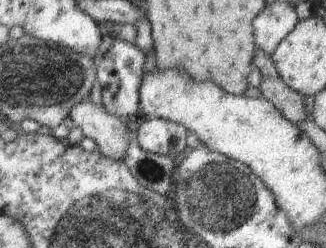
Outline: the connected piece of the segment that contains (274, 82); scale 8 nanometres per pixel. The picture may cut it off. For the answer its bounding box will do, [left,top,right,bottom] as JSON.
[253,47,310,125]

